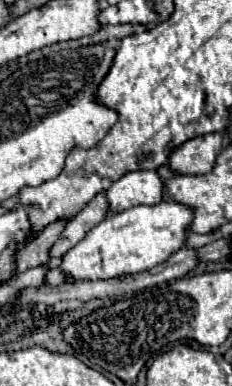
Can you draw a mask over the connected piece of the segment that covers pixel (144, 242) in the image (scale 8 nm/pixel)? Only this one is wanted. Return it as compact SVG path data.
M160 201L156 205L138 205L106 217L96 225L62 261L62 271L78 281L114 279L134 275L166 261L172 253L186 245L186 231L194 219L194 209L178 201Z

